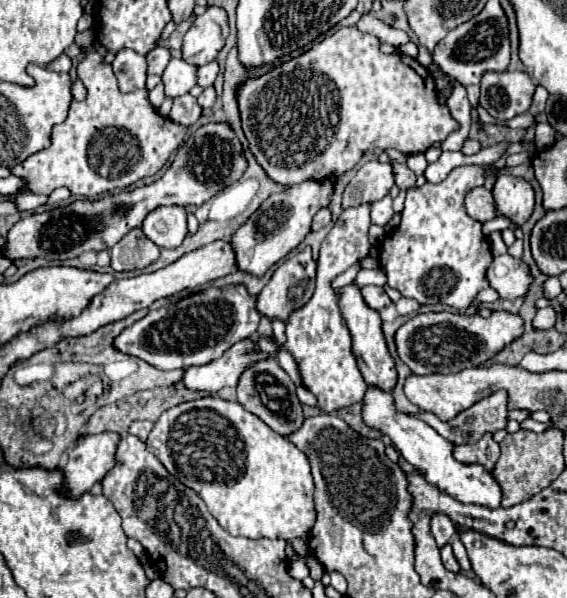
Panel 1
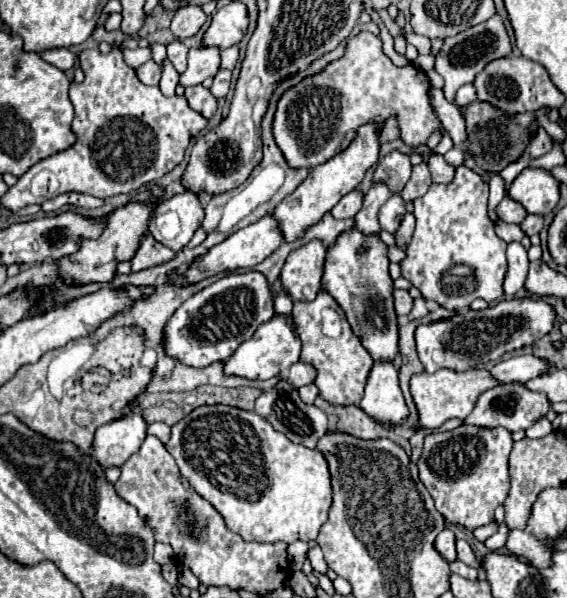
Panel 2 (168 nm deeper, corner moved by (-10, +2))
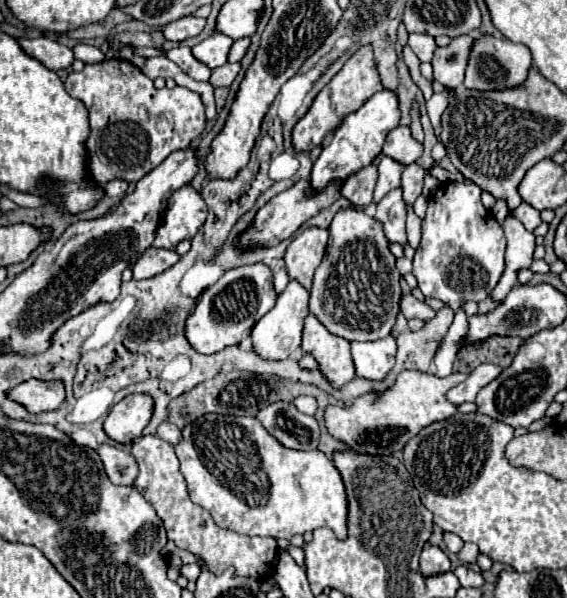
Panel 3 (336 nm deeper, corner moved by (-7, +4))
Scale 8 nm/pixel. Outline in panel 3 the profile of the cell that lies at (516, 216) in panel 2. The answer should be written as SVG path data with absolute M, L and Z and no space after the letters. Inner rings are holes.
M521 203L517 209L513 209L513 211L511 211L511 215L513 215L515 219L519 219L519 221L525 225L525 229L527 229L527 231L533 231L533 229L541 223L539 211L537 211L537 209L533 209L533 207L531 207L531 205L527 205L527 203Z

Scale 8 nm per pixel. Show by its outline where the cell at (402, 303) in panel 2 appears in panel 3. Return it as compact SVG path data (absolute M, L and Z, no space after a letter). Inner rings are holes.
M403 295L403 297L401 297L401 303L399 303L399 309L401 309L401 313L403 313L407 319L419 317L419 319L423 319L423 321L427 321L429 317L433 317L433 313L435 313L427 303L415 299L413 295Z

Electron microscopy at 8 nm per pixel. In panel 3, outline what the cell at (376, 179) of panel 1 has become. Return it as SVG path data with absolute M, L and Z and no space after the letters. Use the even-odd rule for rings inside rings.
M395 127L383 145L383 155L391 157L393 161L401 163L403 167L417 161L423 153L423 147L411 139L411 131L407 127Z

